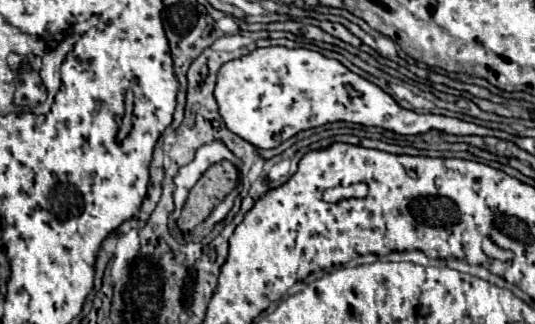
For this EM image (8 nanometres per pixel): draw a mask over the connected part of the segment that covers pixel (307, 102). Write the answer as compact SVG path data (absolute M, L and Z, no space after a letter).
M264 47L228 61L218 71L214 97L226 127L258 149L274 149L300 131L336 121L382 127L398 135L420 135L436 129L448 135L486 137L486 127L476 123L402 109L374 83L354 75L340 61L310 49Z

